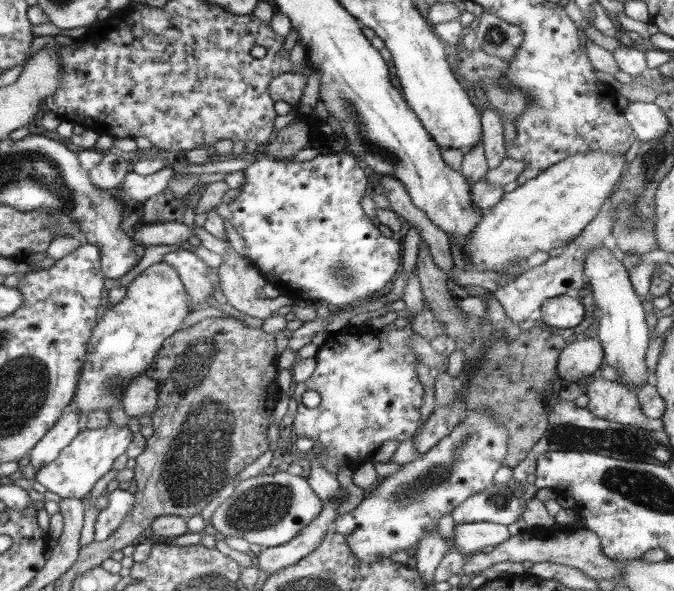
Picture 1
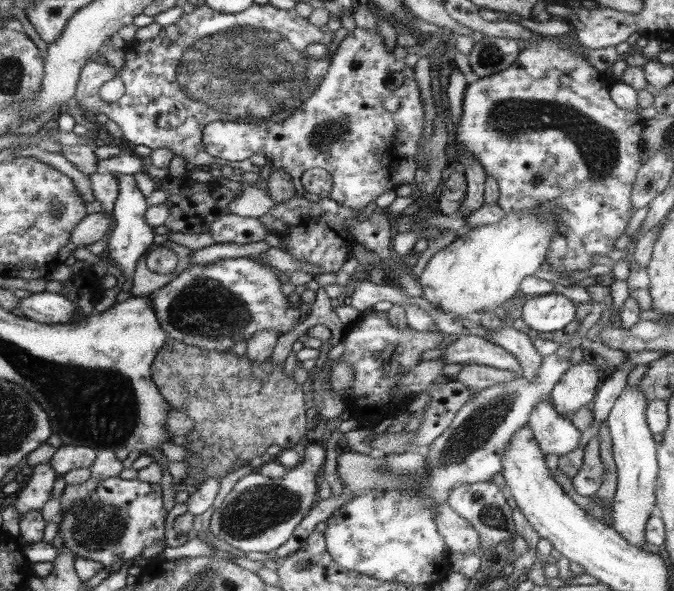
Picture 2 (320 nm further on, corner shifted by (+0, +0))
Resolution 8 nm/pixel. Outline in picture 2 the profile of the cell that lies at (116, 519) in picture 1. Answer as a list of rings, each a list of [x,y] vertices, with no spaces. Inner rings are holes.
[[[119,476],[100,482],[96,491],[76,502],[56,518],[63,545],[77,558],[100,562],[104,567],[136,556],[166,536],[166,510],[159,483],[122,480]]]

